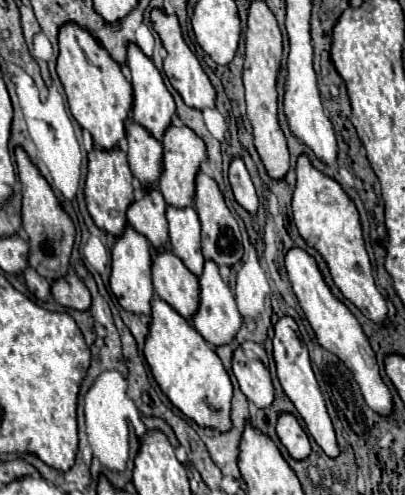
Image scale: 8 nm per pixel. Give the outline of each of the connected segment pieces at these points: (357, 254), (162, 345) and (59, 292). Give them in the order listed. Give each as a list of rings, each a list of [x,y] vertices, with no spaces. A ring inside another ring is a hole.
[[[306,153],[298,155],[296,161],[296,189],[292,195],[292,211],[298,233],[306,239],[310,247],[320,251],[342,295],[352,301],[368,319],[382,323],[388,309],[372,277],[372,265],[364,245],[358,209],[348,193],[342,189],[342,185],[318,171],[310,163],[310,157]]]
[[[154,295],[152,299],[150,331],[146,335],[144,357],[162,393],[186,417],[194,419],[202,427],[216,427],[218,431],[226,431],[230,427],[228,413],[232,399],[232,383],[220,357],[192,327],[192,323],[178,315],[178,311],[174,311],[174,307],[170,307],[166,301],[158,299],[158,295]]]
[[[70,269],[66,277],[54,281],[52,297],[62,307],[76,309],[76,311],[88,311],[88,307],[92,303],[88,287],[82,283],[82,279],[78,279],[74,269]]]

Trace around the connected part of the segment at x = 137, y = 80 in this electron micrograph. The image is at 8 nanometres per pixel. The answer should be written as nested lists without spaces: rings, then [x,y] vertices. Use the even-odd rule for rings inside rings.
[[[130,43],[128,47],[128,59],[126,59],[130,73],[132,73],[132,95],[134,95],[134,107],[132,107],[132,119],[136,123],[140,123],[142,127],[146,127],[158,141],[162,139],[166,127],[172,123],[172,115],[176,113],[176,105],[174,99],[170,95],[170,91],[166,89],[166,83],[160,75],[160,71],[156,69],[156,65],[152,63],[150,57],[146,57],[142,53],[142,49],[136,43]]]

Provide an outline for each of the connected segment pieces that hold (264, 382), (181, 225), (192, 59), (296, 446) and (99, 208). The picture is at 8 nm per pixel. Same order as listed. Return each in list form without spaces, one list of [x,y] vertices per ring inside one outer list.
[[[244,341],[232,355],[232,371],[238,385],[256,407],[268,407],[274,399],[274,387],[266,361],[266,351],[254,341]]]
[[[166,207],[166,219],[170,229],[170,251],[178,255],[184,265],[194,273],[202,273],[204,257],[200,247],[200,223],[194,207]]]
[[[152,9],[150,13],[150,21],[154,25],[154,31],[160,35],[162,39],[162,45],[164,49],[168,51],[168,57],[164,59],[164,73],[168,77],[168,81],[172,83],[172,87],[180,93],[180,97],[184,99],[186,105],[194,107],[194,109],[206,109],[206,107],[214,107],[214,99],[216,99],[216,93],[214,93],[214,87],[208,79],[208,75],[204,73],[204,69],[200,67],[196,55],[190,51],[190,47],[186,45],[184,37],[182,37],[182,29],[180,29],[180,23],[178,23],[178,17],[176,15],[168,15],[164,13],[162,9]]]
[[[292,413],[278,415],[276,433],[278,433],[282,445],[292,455],[292,459],[306,459],[310,455],[310,439]]]
[[[94,147],[88,153],[88,175],[86,175],[84,195],[86,195],[88,213],[92,215],[94,223],[112,235],[120,235],[126,227],[126,207],[134,201],[134,175],[128,167],[126,153],[122,149]]]

